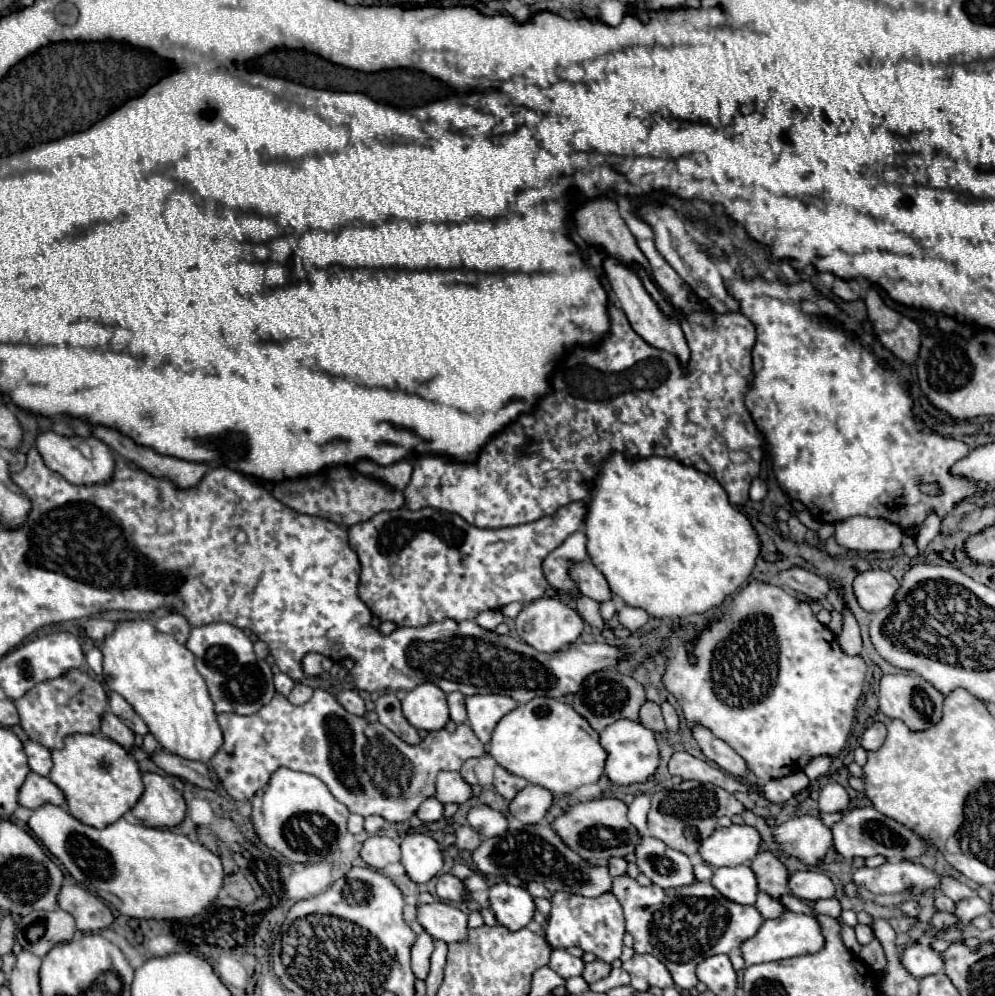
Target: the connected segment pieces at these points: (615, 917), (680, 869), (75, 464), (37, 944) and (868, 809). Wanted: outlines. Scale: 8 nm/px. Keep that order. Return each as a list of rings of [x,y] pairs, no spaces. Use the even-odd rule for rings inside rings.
[[[556,892],[552,896],[552,910],[546,922],[546,942],[550,948],[572,948],[580,946],[584,952],[592,952],[598,960],[612,962],[622,954],[622,936],[624,928],[624,914],[622,906],[614,894],[602,894],[598,898],[576,896],[570,892]]]
[[[642,836],[634,854],[640,872],[662,888],[678,888],[694,882],[688,856],[668,848],[662,840]]]
[[[44,432],[36,438],[36,450],[50,470],[58,472],[72,484],[102,484],[108,482],[114,474],[114,452],[94,436],[72,438],[72,436],[60,436],[56,432]],[[84,444],[90,448],[90,456],[84,456],[82,452]]]
[[[64,910],[32,912],[16,926],[16,940],[20,946],[40,958],[44,958],[56,944],[70,942],[74,934],[74,920]]]
[[[858,806],[846,810],[838,822],[830,826],[832,830],[832,848],[844,858],[870,858],[876,854],[892,858],[916,858],[924,854],[924,842],[912,830],[904,828],[896,820],[880,814],[872,806]]]

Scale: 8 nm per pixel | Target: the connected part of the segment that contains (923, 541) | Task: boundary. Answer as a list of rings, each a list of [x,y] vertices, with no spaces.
[[[932,512],[932,514],[929,514],[926,520],[922,523],[918,536],[916,536],[916,544],[920,556],[923,556],[928,543],[930,543],[939,533],[941,521],[942,519]]]

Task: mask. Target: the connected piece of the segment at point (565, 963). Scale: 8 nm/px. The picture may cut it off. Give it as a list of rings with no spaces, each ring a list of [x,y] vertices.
[[[552,950],[548,966],[566,980],[566,978],[572,978],[572,976],[580,976],[582,968],[584,968],[584,962],[576,956],[568,954],[566,950]]]

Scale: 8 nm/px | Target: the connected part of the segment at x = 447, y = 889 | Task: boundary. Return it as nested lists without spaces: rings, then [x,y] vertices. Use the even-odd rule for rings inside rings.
[[[442,874],[438,878],[438,886],[436,886],[436,892],[442,900],[468,900],[470,894],[466,892],[462,880],[458,880],[456,876],[452,874]]]

